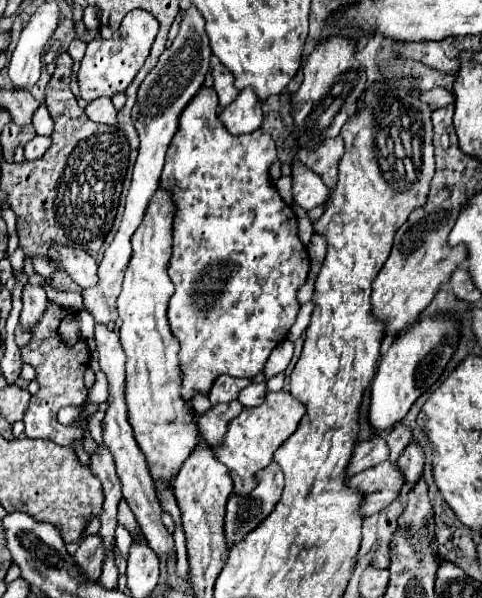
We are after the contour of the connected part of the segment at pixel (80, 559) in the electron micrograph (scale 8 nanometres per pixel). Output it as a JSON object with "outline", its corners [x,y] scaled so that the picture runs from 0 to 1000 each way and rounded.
{"outline":[[[203,891],[178,895],[166,905],[162,921],[154,925],[154,938],[166,945],[170,958],[183,968],[199,972],[199,968],[207,968],[207,955],[216,945],[216,925],[220,925],[220,915],[216,915],[216,905],[207,901],[207,895]]]}

